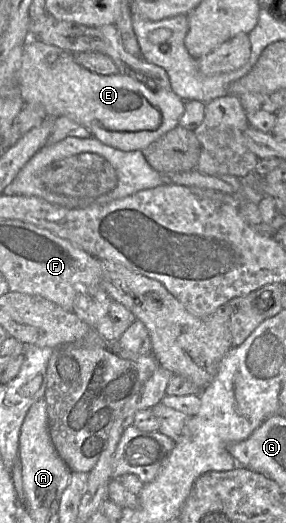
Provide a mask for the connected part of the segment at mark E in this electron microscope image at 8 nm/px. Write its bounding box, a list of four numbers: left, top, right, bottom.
[16,38,185,151]

